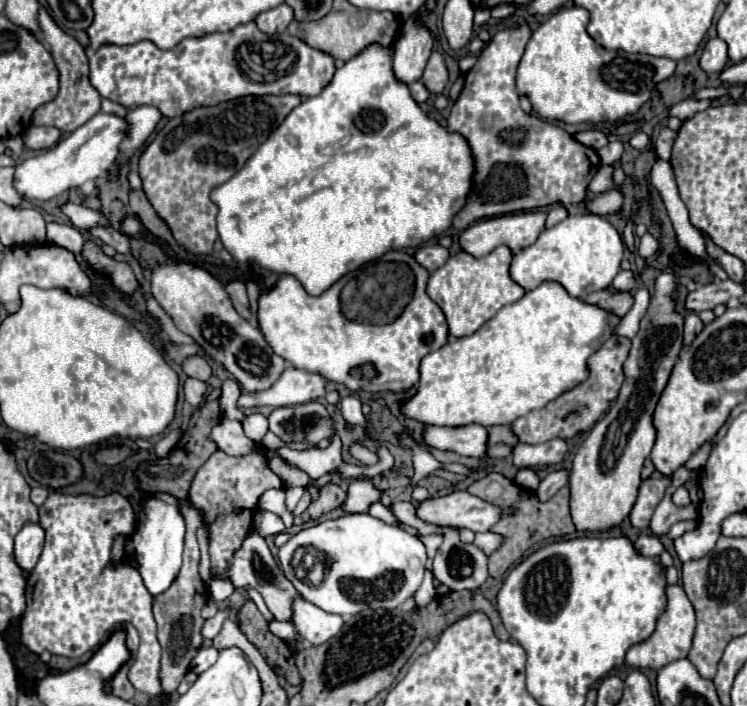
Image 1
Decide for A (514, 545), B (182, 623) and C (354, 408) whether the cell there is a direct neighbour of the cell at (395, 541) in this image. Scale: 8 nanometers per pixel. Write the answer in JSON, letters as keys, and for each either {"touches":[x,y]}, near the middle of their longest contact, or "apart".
{"A":"apart","B":"apart","C":"apart"}

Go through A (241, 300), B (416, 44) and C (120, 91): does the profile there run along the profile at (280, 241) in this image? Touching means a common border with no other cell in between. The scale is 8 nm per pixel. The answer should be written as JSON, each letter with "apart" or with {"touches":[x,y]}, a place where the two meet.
{"A":"apart","B":{"touches":[392,70]},"C":{"touches":[322,87]}}

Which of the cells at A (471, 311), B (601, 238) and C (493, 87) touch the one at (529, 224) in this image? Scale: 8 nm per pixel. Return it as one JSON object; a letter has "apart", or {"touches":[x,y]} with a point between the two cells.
{"A":{"touches":[489,252]},"B":{"touches":[531,244]},"C":{"touches":[496,215]}}

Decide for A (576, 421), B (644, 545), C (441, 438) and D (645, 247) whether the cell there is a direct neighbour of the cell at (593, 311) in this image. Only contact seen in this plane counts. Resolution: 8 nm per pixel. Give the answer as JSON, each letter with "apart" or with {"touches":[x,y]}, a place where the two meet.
{"A":{"touches":[568,389]},"B":"apart","C":{"touches":[458,425]},"D":"apart"}

